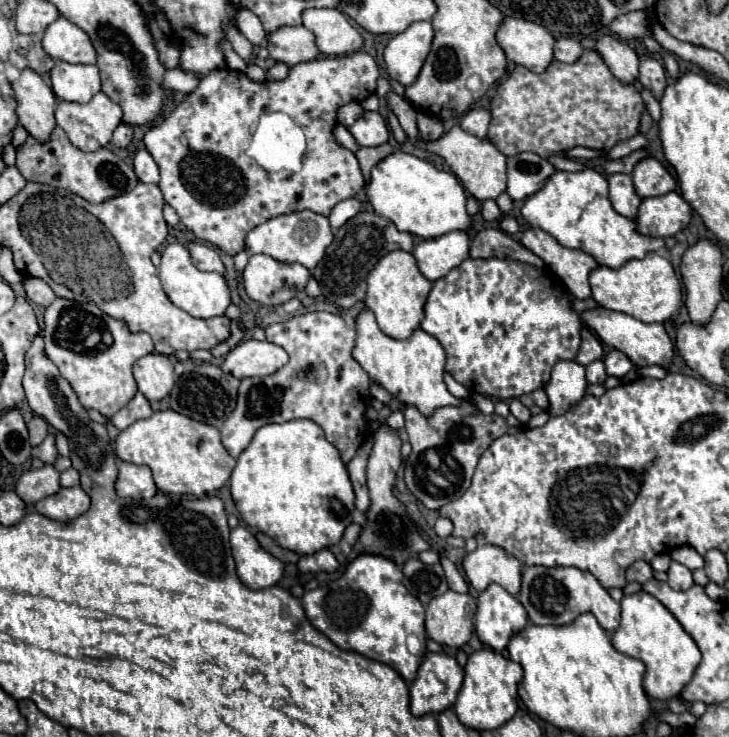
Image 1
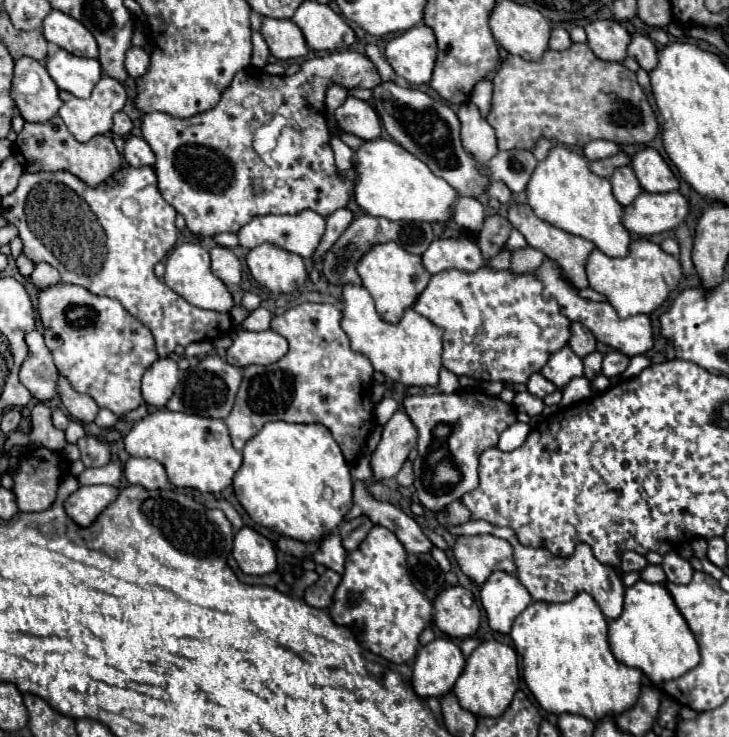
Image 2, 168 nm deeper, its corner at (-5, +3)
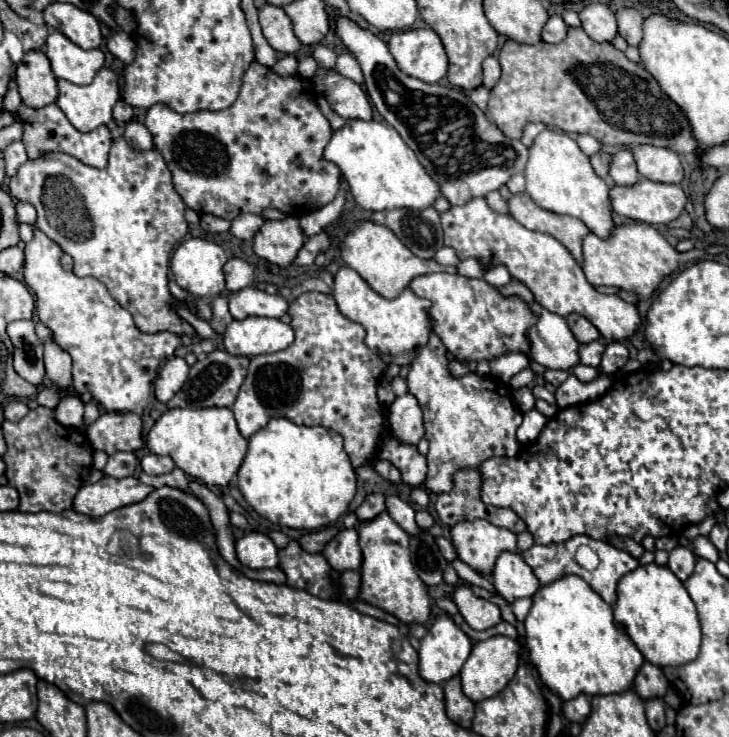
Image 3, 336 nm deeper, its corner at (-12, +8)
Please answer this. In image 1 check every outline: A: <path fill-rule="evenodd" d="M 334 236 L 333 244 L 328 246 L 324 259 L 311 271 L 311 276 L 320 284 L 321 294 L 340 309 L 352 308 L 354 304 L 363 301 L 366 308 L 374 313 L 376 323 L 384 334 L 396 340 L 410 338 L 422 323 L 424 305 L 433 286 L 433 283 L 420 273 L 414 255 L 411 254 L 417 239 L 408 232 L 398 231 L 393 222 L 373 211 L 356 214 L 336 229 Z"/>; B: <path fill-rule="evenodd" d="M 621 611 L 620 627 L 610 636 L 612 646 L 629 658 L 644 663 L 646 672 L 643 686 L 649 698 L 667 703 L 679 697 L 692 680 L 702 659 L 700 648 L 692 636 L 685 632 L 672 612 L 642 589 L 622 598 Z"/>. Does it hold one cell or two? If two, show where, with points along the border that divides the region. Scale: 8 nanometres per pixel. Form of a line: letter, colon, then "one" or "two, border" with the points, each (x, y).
A: two, border (410, 252), (403, 249), (393, 249), (375, 264), (366, 276), (366, 291), (363, 300)
B: one

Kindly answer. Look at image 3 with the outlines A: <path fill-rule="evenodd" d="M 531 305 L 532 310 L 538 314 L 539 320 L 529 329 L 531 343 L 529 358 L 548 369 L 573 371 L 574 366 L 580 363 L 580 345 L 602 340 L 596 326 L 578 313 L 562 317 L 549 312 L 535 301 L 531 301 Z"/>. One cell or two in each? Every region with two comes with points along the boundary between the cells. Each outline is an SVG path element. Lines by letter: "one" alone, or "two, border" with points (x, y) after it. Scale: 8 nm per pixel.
A: two, border (567, 317), (566, 323), (569, 330), (580, 344)

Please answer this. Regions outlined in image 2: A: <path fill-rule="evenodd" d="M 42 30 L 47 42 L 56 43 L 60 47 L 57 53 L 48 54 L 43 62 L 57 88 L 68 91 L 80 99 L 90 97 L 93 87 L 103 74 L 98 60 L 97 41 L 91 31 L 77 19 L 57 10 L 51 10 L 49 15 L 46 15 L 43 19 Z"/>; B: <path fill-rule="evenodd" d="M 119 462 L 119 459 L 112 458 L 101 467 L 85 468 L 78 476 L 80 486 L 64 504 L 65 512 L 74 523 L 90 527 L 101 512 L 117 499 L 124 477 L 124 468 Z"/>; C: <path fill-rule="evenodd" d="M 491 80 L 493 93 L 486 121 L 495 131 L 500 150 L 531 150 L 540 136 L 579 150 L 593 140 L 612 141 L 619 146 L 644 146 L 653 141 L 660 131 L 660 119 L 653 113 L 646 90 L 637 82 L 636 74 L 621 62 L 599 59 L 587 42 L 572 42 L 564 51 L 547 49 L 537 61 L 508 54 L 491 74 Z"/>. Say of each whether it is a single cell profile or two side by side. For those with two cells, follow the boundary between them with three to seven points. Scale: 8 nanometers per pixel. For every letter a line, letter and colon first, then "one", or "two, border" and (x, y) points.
A: two, border (60, 48), (64, 48), (79, 56), (97, 58)
B: two, border (80, 485), (104, 483), (118, 487)
C: one

